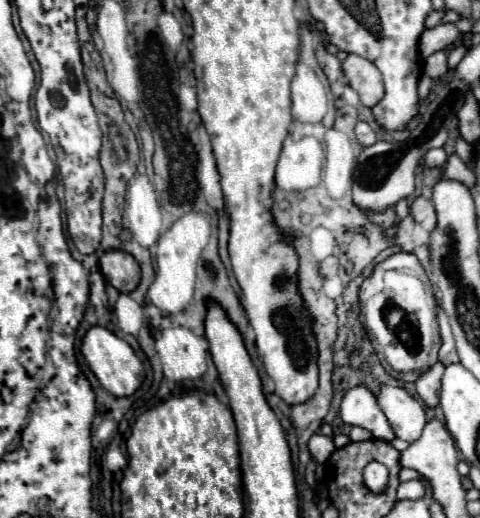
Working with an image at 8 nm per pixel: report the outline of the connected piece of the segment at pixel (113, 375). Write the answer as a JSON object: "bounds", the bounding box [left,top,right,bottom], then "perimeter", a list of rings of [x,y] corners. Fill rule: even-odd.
{"bounds":[80,327,142,397],"perimeter":[[[90,327],[82,339],[82,347],[80,347],[90,371],[98,377],[98,381],[102,383],[104,389],[108,389],[112,395],[116,397],[126,397],[132,395],[140,383],[142,383],[142,361],[136,357],[134,349],[120,337],[116,337],[112,331],[104,329],[104,327]]]}

